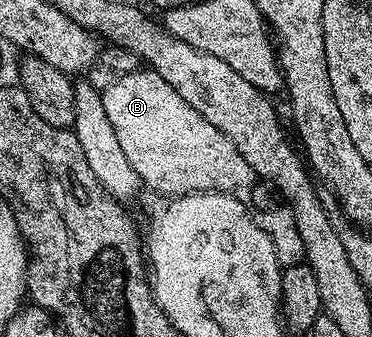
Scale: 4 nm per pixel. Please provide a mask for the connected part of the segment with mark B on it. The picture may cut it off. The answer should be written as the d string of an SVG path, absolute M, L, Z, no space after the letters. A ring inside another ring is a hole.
M139 70L128 74L128 78L120 78L112 86L101 89L104 111L112 122L112 130L116 130L116 138L120 142L120 150L124 150L124 158L136 170L136 174L144 177L144 184L154 192L159 192L162 198L177 198L179 196L190 196L193 192L223 192L229 196L234 196L243 202L249 201L249 196L254 192L256 177L254 172L244 162L240 150L208 122L199 112L190 111L188 102L160 78L160 74L149 70ZM146 140L167 140L170 143L170 156L150 156L146 160Z

